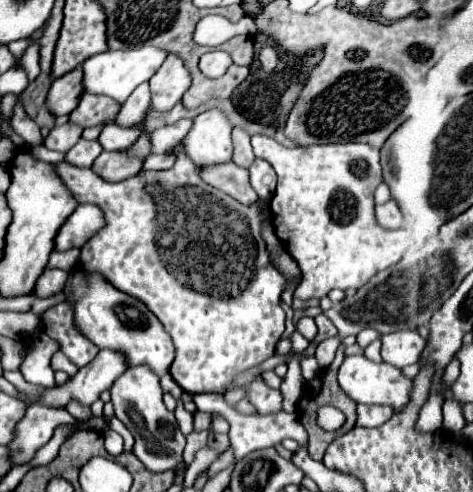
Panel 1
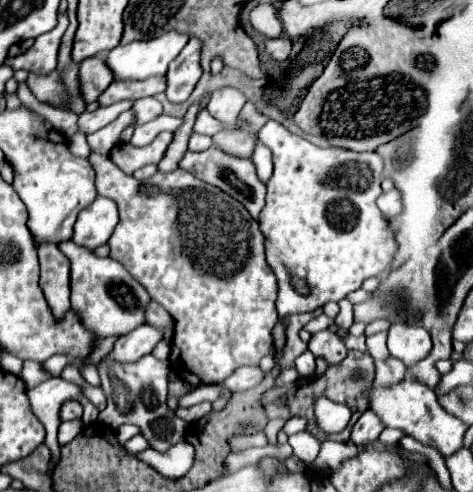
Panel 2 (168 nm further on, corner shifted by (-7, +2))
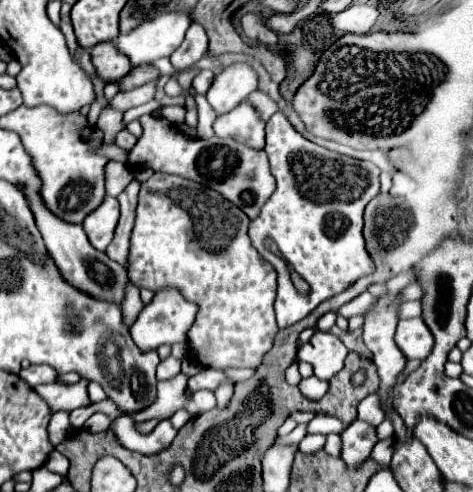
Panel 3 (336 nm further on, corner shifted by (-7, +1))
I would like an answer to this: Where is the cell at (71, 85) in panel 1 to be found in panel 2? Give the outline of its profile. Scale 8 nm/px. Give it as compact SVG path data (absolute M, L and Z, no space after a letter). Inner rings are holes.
M92 56L80 64L80 92L82 92L86 104L96 102L100 92L106 90L112 80L114 80L114 76L102 58Z

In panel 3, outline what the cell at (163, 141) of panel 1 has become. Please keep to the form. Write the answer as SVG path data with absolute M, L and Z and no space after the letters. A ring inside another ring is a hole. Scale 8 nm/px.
M240 103L236 109L216 119L214 133L218 137L236 139L254 149L264 149L264 125L264 119L250 103Z

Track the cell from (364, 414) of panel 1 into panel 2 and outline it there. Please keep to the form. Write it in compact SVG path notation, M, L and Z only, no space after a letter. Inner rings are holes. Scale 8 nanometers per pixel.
M366 410L360 416L360 420L354 424L350 442L354 442L354 444L372 442L380 436L382 430L384 430L384 424L380 424L380 416L376 416L376 412L372 412L372 410Z

